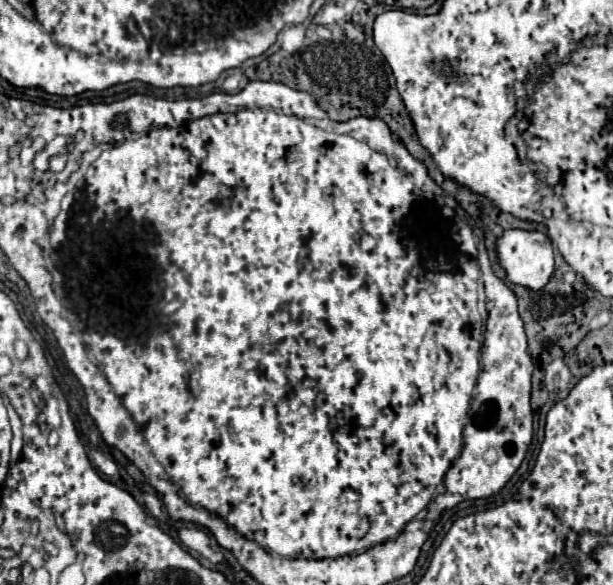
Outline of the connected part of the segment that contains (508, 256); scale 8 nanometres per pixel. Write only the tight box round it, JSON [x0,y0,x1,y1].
[497,229,555,291]

